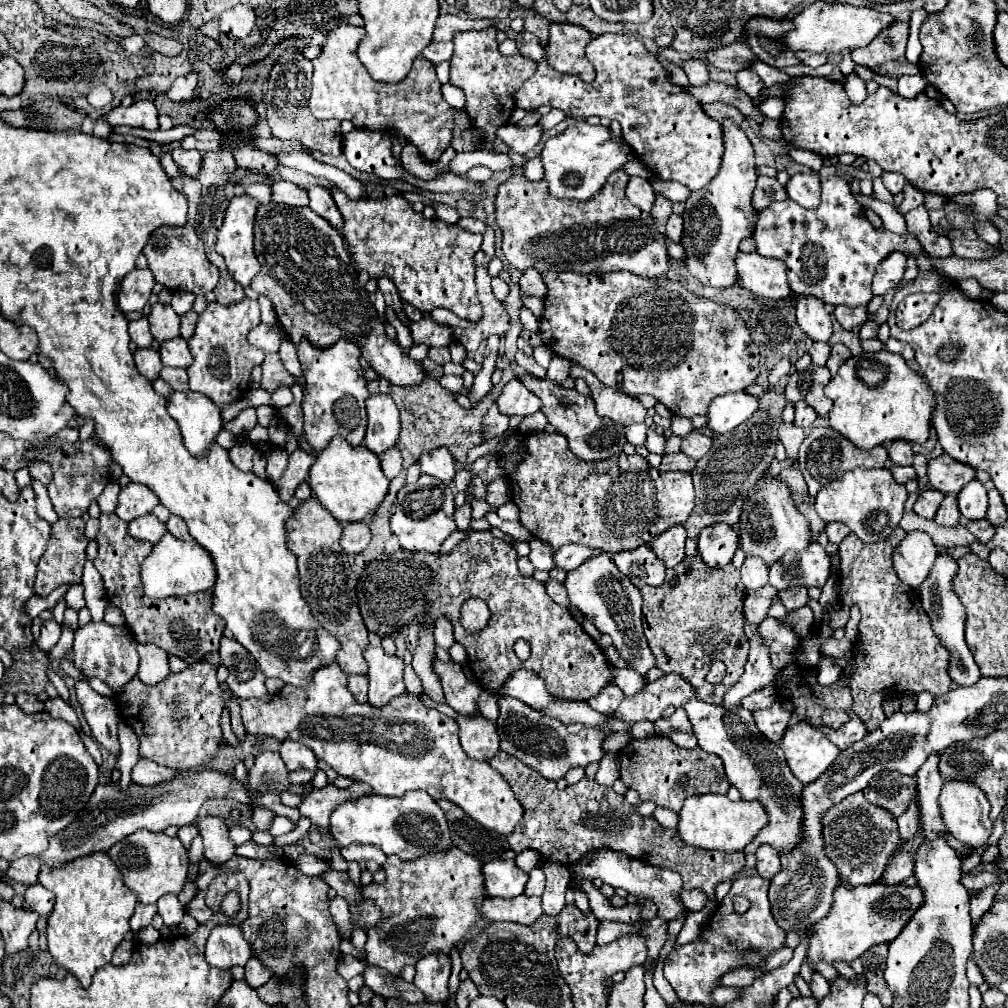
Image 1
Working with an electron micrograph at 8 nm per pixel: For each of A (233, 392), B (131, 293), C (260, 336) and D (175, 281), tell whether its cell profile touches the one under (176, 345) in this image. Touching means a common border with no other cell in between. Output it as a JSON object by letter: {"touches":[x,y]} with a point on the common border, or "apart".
{"A":{"touches":[191,354]},"B":"apart","C":"apart","D":"apart"}

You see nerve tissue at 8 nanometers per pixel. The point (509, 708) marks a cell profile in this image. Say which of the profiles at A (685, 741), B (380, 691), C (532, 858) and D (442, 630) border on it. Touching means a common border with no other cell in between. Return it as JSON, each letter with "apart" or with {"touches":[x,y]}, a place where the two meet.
{"A":"apart","B":"apart","C":"apart","D":"apart"}

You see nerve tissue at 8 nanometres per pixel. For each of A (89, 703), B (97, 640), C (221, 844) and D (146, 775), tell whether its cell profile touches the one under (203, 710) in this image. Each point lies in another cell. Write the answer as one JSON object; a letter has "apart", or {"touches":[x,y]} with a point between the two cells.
{"A":{"touches":[116,707]},"B":{"touches":[124,683]},"C":"apart","D":{"touches":[158,763]}}

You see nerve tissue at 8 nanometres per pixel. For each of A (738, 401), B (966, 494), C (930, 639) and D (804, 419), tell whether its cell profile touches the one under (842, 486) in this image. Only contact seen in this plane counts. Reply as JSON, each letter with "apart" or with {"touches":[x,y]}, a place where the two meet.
{"A":"apart","B":"apart","C":{"touches":[875,540]},"D":"apart"}

